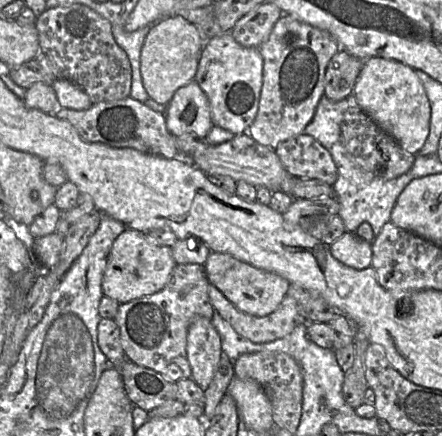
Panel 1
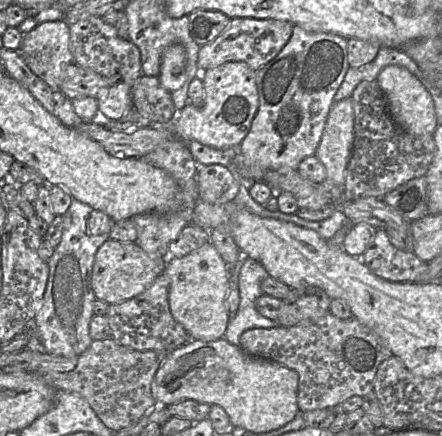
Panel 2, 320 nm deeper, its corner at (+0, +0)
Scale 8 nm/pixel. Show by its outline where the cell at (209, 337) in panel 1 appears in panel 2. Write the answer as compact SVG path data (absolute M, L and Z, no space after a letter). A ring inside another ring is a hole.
M211 242L204 244L183 257L168 257L162 274L169 279L168 302L170 312L173 318L183 326L190 340L210 342L224 338L230 320L227 307L229 273L230 271L225 261Z

